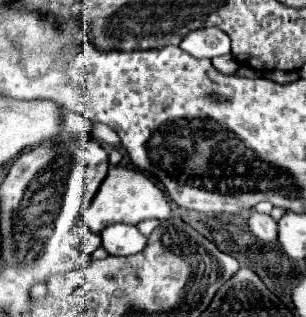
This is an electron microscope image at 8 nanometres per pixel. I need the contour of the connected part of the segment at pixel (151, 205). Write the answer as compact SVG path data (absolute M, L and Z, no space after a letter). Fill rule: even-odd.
M112 166L108 170L108 176L100 184L98 194L94 196L94 202L86 208L84 220L86 226L94 232L100 234L104 228L112 224L132 224L136 226L142 220L156 218L156 220L166 220L170 218L170 206L166 194L152 182L148 174L142 170L128 170L122 166Z

